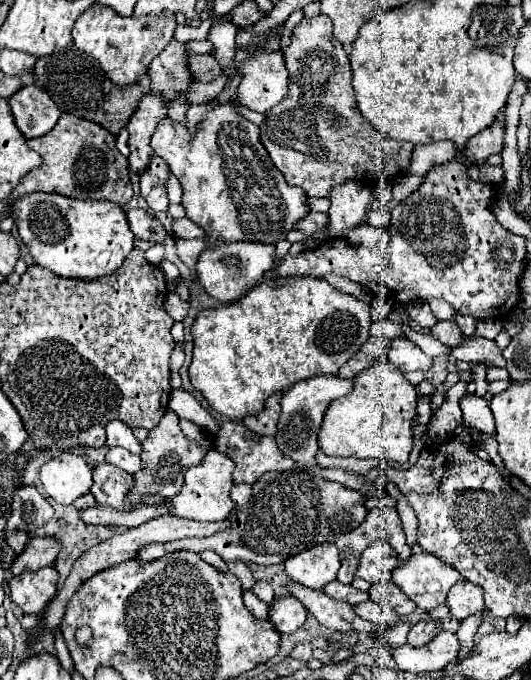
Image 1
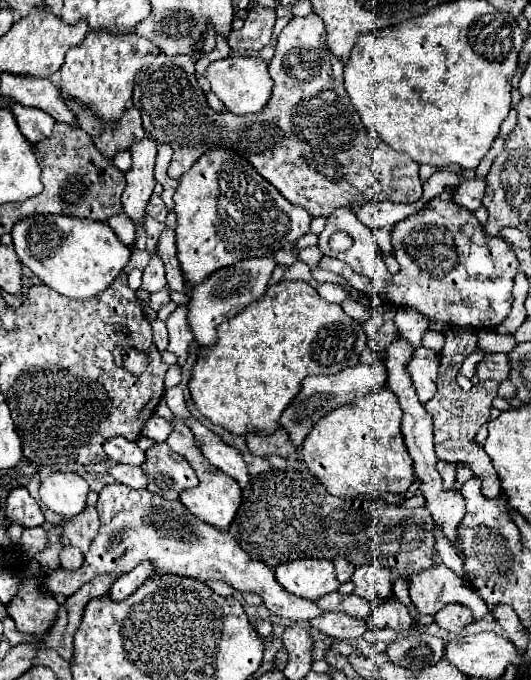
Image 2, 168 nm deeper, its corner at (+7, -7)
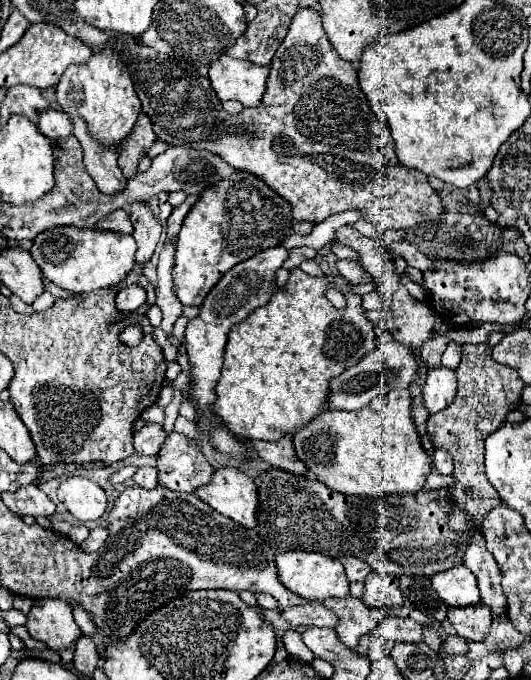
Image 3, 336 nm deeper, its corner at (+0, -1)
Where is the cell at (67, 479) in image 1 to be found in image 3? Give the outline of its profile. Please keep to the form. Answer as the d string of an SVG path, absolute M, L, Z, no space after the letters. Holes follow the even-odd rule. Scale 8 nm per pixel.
M67 478L57 490L59 502L81 522L99 520L107 510L107 498L101 486L87 478Z

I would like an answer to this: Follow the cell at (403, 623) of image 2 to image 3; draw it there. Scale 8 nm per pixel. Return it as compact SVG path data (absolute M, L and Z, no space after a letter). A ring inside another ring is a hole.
M383 618L375 632L393 642L423 642L423 630L411 618Z

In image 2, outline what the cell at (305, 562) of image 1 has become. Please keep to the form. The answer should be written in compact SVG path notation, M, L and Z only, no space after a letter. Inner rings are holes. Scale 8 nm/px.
M298 560L280 564L274 570L278 582L296 596L306 600L318 600L324 594L338 590L340 582L334 574L330 560Z

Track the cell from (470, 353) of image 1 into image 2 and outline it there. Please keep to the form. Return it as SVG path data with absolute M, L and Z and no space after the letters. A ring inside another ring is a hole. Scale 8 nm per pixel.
M496 354L496 356L488 356L488 360L482 360L478 362L476 366L476 376L480 382L484 380L506 380L508 378L508 354Z

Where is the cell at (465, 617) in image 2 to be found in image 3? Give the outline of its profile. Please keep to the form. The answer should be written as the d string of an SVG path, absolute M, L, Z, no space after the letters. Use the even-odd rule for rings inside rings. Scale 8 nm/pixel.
M483 604L467 606L467 608L449 608L447 618L461 638L473 642L485 640L491 628L491 612L487 612Z

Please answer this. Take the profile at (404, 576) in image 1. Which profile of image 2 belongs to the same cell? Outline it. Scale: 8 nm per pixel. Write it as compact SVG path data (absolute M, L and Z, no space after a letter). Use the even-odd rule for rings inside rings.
M432 564L428 570L410 576L410 600L418 616L426 614L426 596L438 596L438 590L442 590L444 604L460 602L468 606L474 614L474 622L480 622L488 614L488 608L484 606L484 600L476 594L476 590L472 590L448 566Z

